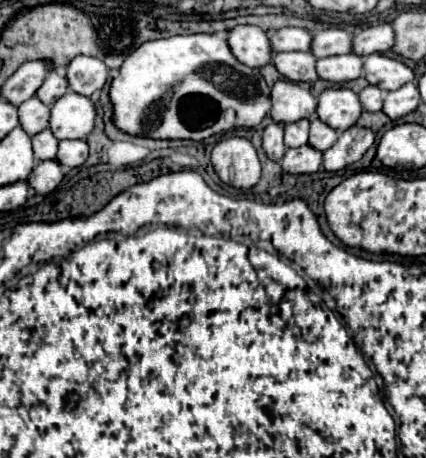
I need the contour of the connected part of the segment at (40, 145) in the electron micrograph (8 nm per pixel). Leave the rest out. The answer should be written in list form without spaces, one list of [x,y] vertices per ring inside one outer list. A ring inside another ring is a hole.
[[[44,129],[42,133],[32,137],[32,149],[34,149],[34,157],[38,161],[46,161],[46,159],[56,159],[56,151],[58,151],[58,139],[52,135],[52,131]]]

